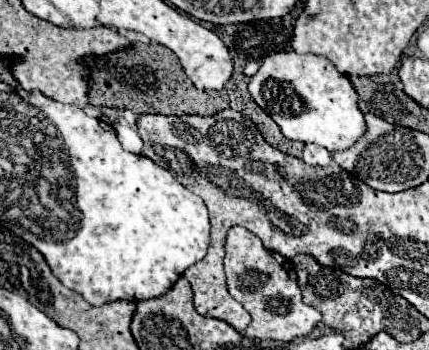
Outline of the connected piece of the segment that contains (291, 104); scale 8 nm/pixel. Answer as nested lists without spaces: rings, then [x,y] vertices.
[[[281,51],[265,57],[259,71],[249,81],[249,93],[279,125],[285,139],[291,141],[317,143],[329,151],[341,151],[351,147],[367,131],[351,81],[335,71],[329,59],[319,55]]]

